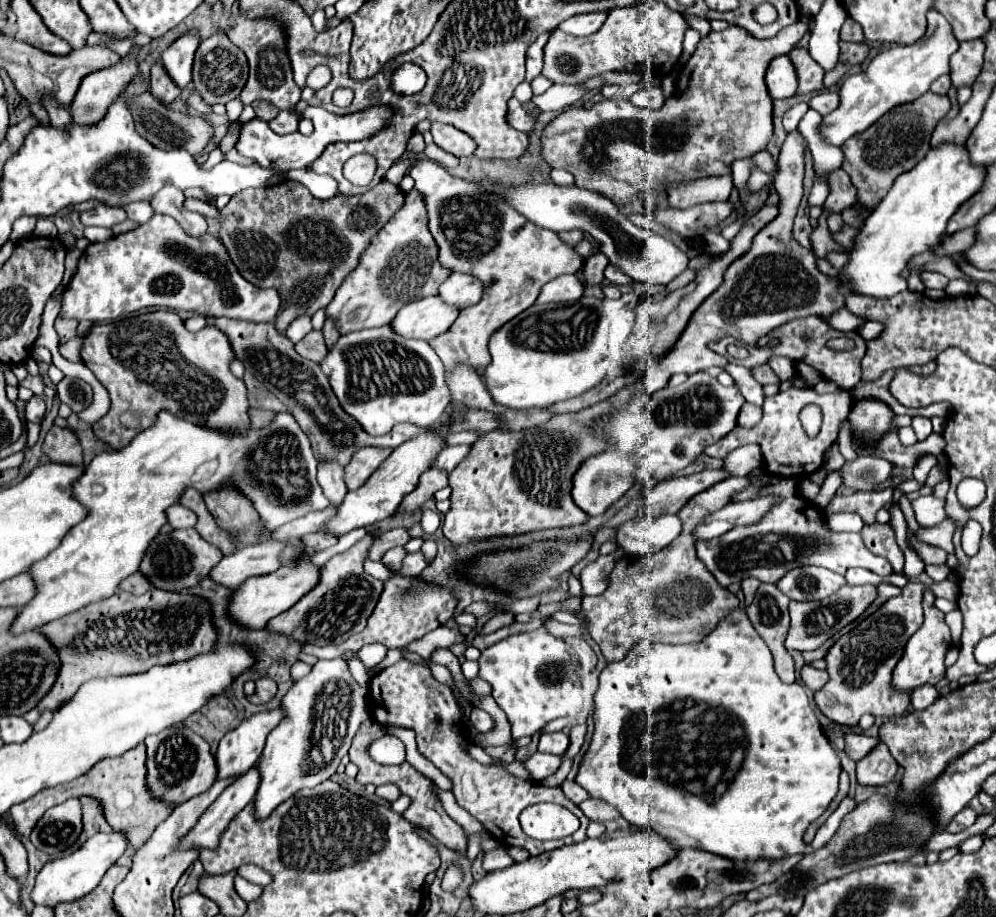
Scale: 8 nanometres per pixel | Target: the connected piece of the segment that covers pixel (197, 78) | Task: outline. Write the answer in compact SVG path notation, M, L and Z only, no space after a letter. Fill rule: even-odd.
M217 31L209 39L199 43L199 49L195 51L195 63L193 63L193 87L203 97L205 103L227 103L235 97L239 97L245 81L247 81L247 57L245 53L227 39L223 31Z

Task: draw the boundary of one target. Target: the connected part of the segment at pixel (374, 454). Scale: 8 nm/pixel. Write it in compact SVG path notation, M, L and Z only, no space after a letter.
M363 447L353 453L349 465L345 467L345 485L347 489L359 489L371 473L389 457L391 449L383 447Z

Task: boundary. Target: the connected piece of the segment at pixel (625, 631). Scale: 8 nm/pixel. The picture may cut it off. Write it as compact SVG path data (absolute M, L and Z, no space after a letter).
M727 477L725 481L691 497L691 501L687 501L677 513L681 517L683 531L667 549L663 549L651 557L621 557L609 575L609 587L605 589L605 593L599 597L583 597L581 609L583 609L585 619L587 619L589 635L597 641L603 657L609 663L623 659L635 647L635 643L639 643L643 639L659 641L659 643L695 643L695 641L701 641L709 631L715 629L715 625L727 615L729 609L739 607L739 599L731 591L721 587L715 581L715 577L707 571L707 567L697 559L697 555L695 555L695 543L697 543L695 529L707 515L729 505L733 501L733 495L741 493L743 489L747 489L751 485L753 485L753 481L749 477Z

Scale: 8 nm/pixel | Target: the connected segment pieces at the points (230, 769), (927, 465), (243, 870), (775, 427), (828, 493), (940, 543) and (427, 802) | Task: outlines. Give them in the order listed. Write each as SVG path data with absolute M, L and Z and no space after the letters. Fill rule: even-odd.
M273 709L251 715L237 729L229 731L219 741L215 753L217 781L221 781L223 777L243 775L247 769L251 769L261 757L267 735L281 719L283 719L281 709Z
M925 455L925 457L921 457L919 463L917 463L915 469L913 469L915 481L919 481L921 485L925 485L925 481L927 481L927 473L929 473L931 467L935 467L935 465L937 465L937 459L935 459L933 455Z
M241 865L237 871L241 877L245 877L251 883L259 883L259 885L269 885L271 883L271 875L267 875L263 869L259 869L257 865Z
M791 387L787 391L781 391L773 397L765 397L767 407L761 423L753 429L741 429L735 427L731 433L727 433L725 437L721 437L717 443L713 443L711 447L707 447L707 455L711 457L725 457L729 451L737 449L739 445L747 445L747 443L759 443L761 445L761 453L763 453L763 463L765 469L769 473L779 473L783 477L791 477L791 475L803 475L809 477L813 471L821 469L823 465L823 455L825 451L837 441L837 431L839 431L839 421L847 417L849 409L851 409L851 395L847 389L839 389L837 393L825 393L819 395L813 387L809 389L797 389ZM807 403L817 403L823 411L823 425L817 437L809 437L799 421L799 411L803 409L803 405Z
M839 471L829 473L820 486L820 491L814 499L814 504L820 510L825 510L831 498L836 494L838 488L842 484L842 477Z
M945 519L935 527L923 527L921 531L917 531L917 537L929 545L945 549L947 553L953 553L953 543L951 543L953 531L955 531L955 523L951 519Z
M367 719L367 721L361 723L359 733L353 737L353 745L351 745L351 749L349 749L349 757L351 757L351 761L359 767L357 781L359 781L361 785L367 785L367 783L373 783L373 785L395 783L395 785L401 789L401 793L405 793L405 795L409 795L409 797L413 799L413 803L411 803L411 807L407 809L407 813L403 813L403 817L405 817L409 823L413 823L417 829L423 829L423 827L425 827L429 835L433 835L437 841L441 841L445 847L449 847L449 849L453 849L453 851L467 851L467 833L465 833L465 829L463 829L459 823L455 823L455 821L445 813L445 809L441 807L439 799L437 799L435 793L433 793L433 781L431 781L431 779L423 777L423 775L421 775L419 771L415 771L409 763L403 763L403 765L379 765L379 763L375 763L375 761L369 759L369 755L367 755L367 751L365 751L367 745L369 745L371 741L383 737L383 735L385 735L385 727L379 725L377 721Z

